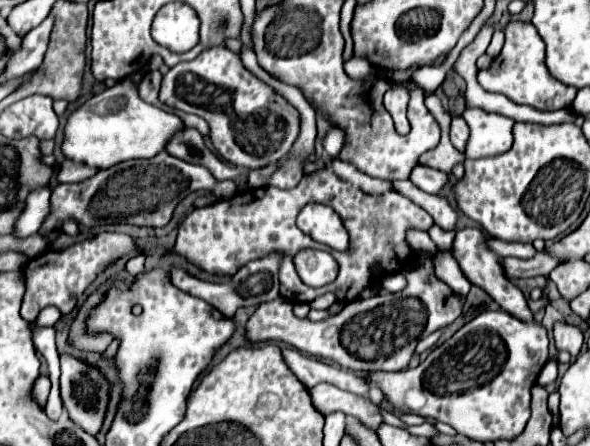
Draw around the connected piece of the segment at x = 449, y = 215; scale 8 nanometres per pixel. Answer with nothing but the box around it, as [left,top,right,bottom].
[393,180,457,230]

